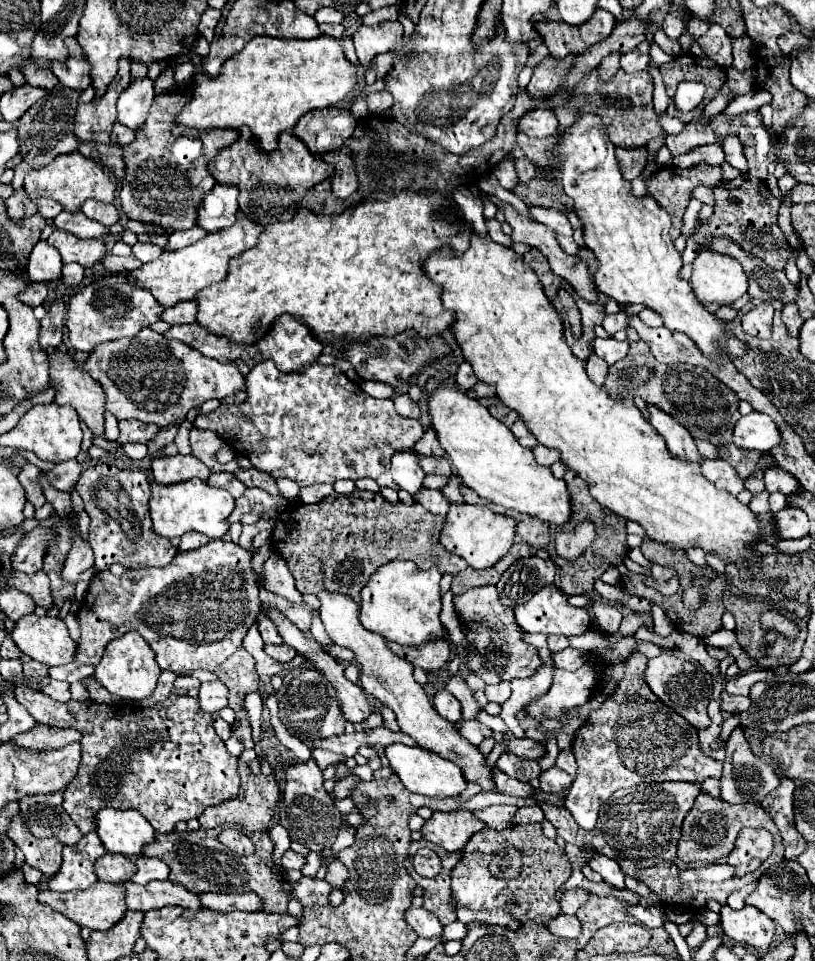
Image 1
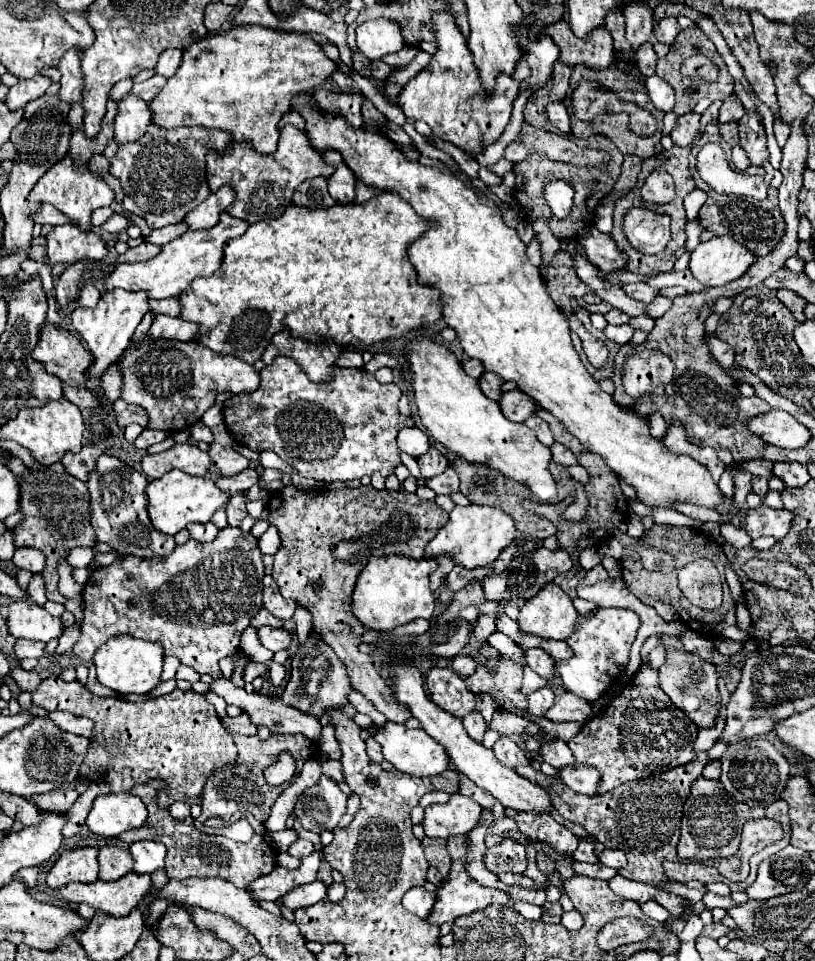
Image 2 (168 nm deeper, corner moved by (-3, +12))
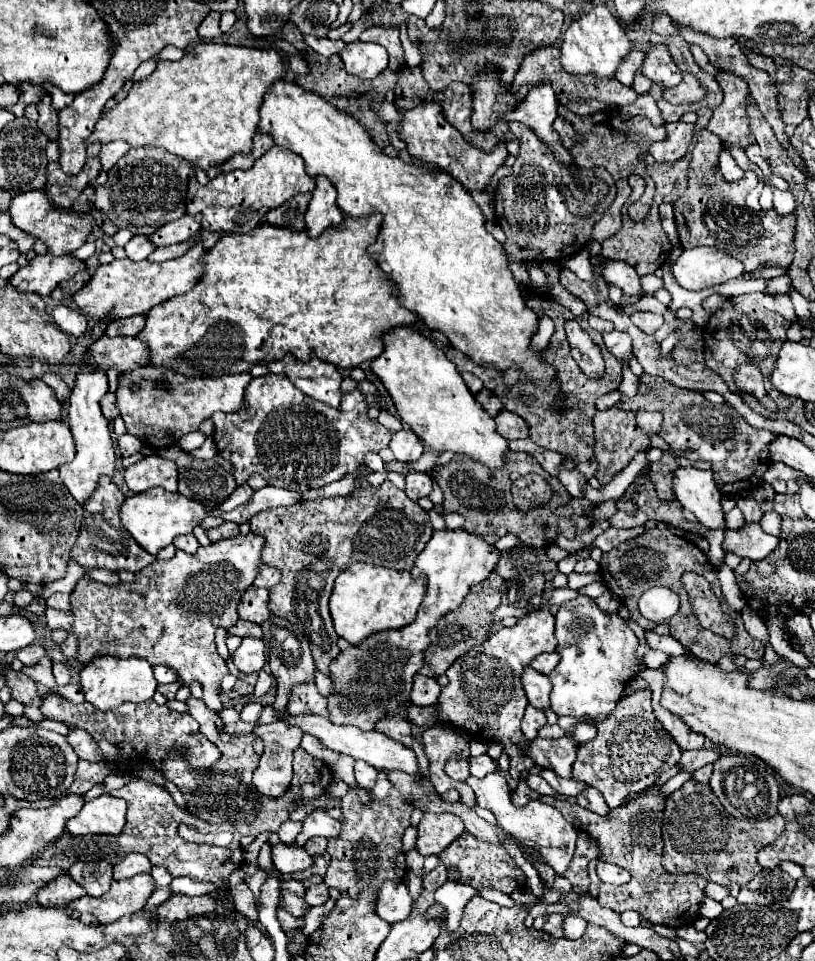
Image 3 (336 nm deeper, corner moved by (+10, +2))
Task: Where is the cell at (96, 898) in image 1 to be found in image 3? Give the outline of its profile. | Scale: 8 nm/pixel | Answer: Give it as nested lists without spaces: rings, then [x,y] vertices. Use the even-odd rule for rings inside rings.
[[[148,873],[136,875],[126,881],[112,881],[112,889],[102,897],[82,897],[68,907],[80,913],[92,913],[100,923],[112,923],[124,915],[140,911],[148,897],[154,893],[154,879]]]

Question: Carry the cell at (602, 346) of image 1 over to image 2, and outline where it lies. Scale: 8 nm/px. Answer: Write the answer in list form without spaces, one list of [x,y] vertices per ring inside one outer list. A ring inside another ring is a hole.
[[[607,325],[607,327],[603,329],[603,333],[605,333],[607,339],[615,341],[617,345],[625,345],[625,343],[629,343],[629,339],[633,337],[633,327],[629,327],[629,325],[619,325],[619,327]]]

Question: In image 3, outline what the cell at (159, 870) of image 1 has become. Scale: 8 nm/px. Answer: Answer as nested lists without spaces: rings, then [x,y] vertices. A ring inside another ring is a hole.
[[[130,853],[120,863],[114,865],[114,879],[116,881],[130,879],[130,877],[134,877],[138,873],[150,873],[150,869],[152,869],[152,863],[146,859],[146,855]]]

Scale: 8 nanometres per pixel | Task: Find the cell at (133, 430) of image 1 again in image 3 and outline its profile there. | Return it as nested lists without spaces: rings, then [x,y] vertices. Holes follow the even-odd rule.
[[[108,391],[108,393],[100,399],[100,407],[102,407],[102,411],[104,411],[104,415],[106,415],[108,421],[112,421],[112,419],[118,417],[118,409],[116,409],[116,397],[114,397],[114,393]]]

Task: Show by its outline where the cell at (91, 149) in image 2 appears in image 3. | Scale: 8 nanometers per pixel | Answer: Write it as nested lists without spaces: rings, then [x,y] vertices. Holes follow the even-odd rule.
[[[98,157],[88,159],[84,169],[76,177],[62,173],[60,163],[50,163],[48,173],[46,173],[46,193],[58,209],[70,209],[76,197],[82,193],[82,189],[86,189],[90,181],[96,179],[98,175],[100,175]]]

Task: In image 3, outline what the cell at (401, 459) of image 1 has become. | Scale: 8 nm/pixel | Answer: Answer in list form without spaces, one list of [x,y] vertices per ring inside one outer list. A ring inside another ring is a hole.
[[[402,429],[402,431],[394,433],[394,437],[390,441],[390,449],[392,449],[392,453],[396,455],[398,461],[410,463],[410,461],[420,459],[420,455],[424,451],[424,445],[418,437],[414,437],[414,431]]]

